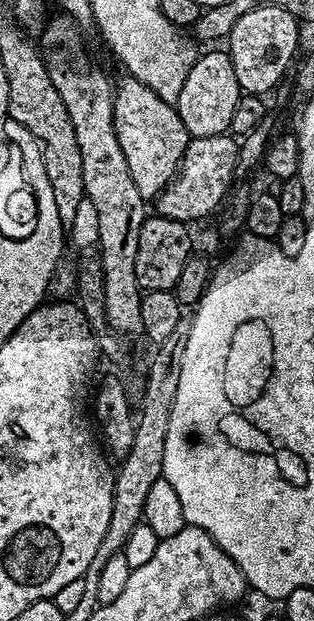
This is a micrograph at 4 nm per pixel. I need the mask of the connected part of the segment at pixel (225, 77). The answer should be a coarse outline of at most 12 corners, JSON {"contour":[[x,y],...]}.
{"contour":[[203,52],[176,108],[191,137],[229,130],[244,94],[229,52]]}

